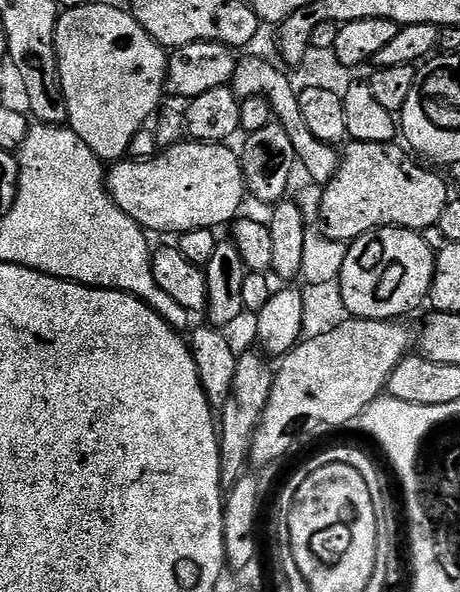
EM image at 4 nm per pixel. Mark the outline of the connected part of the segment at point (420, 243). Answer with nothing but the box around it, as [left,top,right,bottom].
[337,226,436,322]

